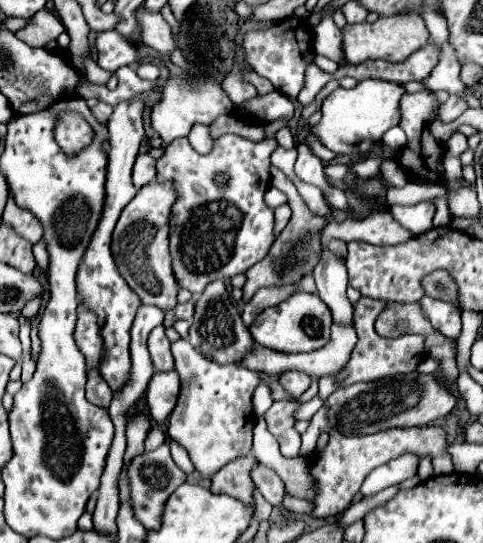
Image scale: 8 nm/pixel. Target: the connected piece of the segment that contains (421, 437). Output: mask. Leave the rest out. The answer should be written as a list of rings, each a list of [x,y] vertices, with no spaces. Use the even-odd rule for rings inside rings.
[[[425,425],[425,427],[395,427],[395,429],[385,429],[373,435],[357,435],[357,437],[345,437],[337,429],[329,431],[329,443],[325,449],[315,451],[309,455],[311,469],[309,473],[315,479],[315,489],[317,495],[311,501],[313,509],[307,513],[311,517],[333,517],[341,515],[357,495],[363,479],[379,465],[389,463],[391,459],[397,459],[405,453],[413,453],[419,459],[431,457],[435,475],[449,475],[453,473],[453,463],[451,455],[447,453],[447,433],[441,425]]]

